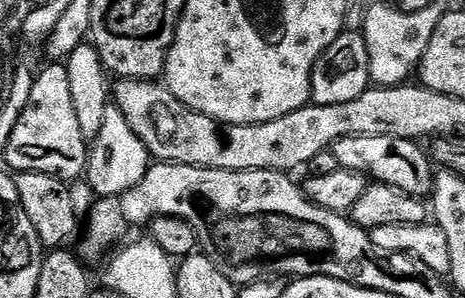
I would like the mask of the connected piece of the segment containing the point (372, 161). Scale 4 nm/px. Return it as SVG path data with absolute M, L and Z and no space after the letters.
M348 137L333 144L333 154L338 166L356 173L364 173L366 178L382 185L390 185L412 197L428 198L433 191L434 162L430 154L420 149L417 141L395 139L394 137Z

